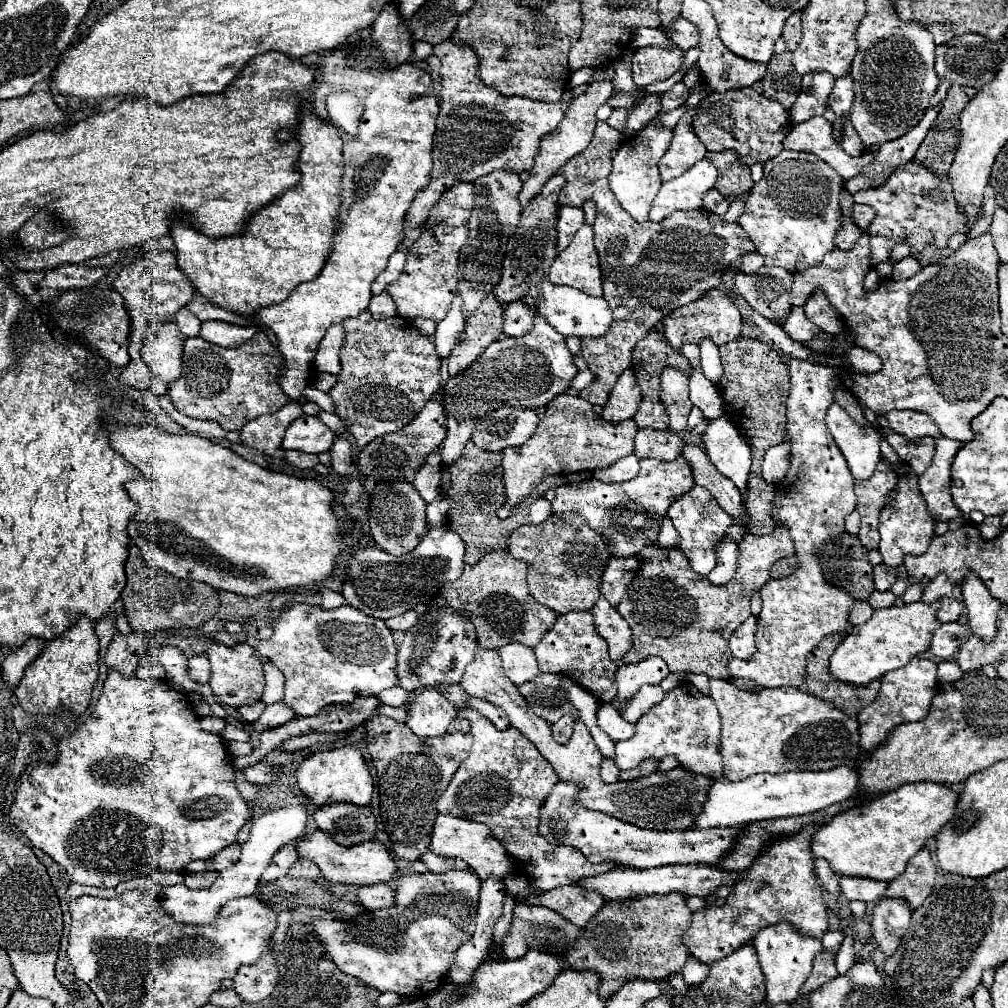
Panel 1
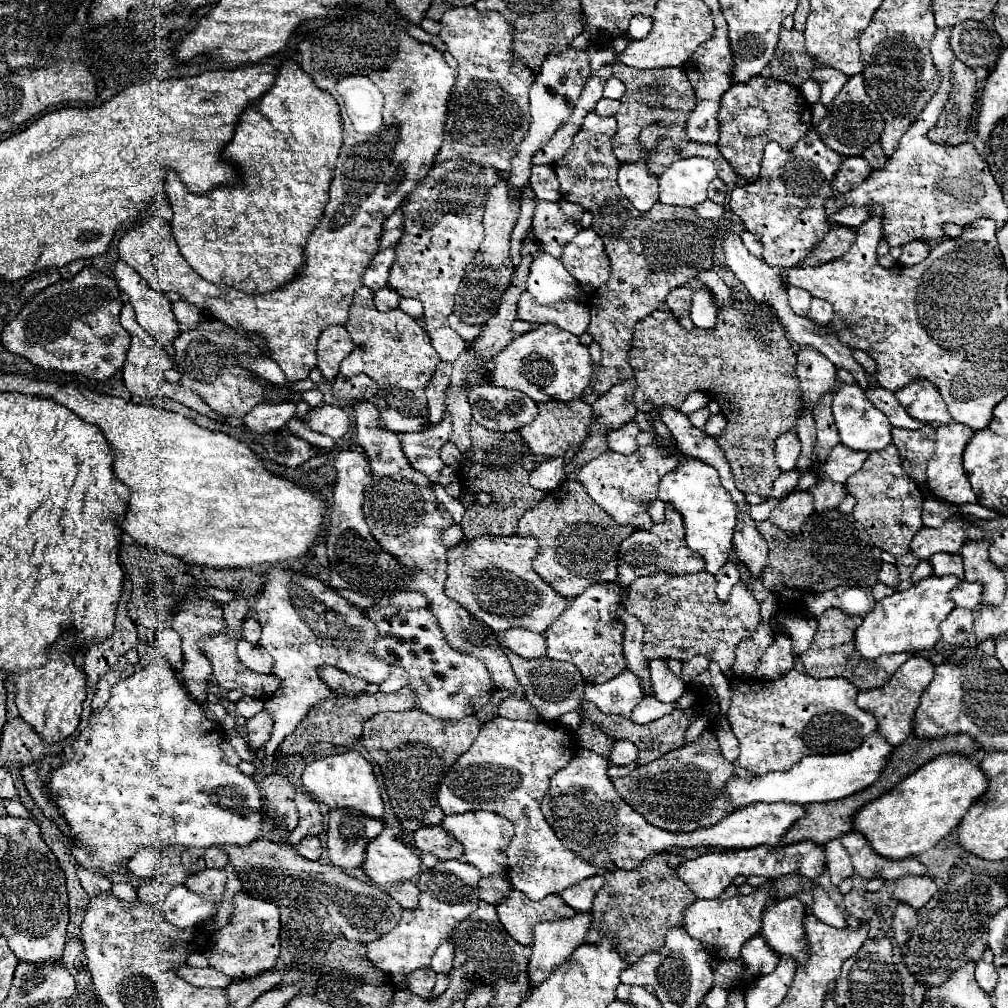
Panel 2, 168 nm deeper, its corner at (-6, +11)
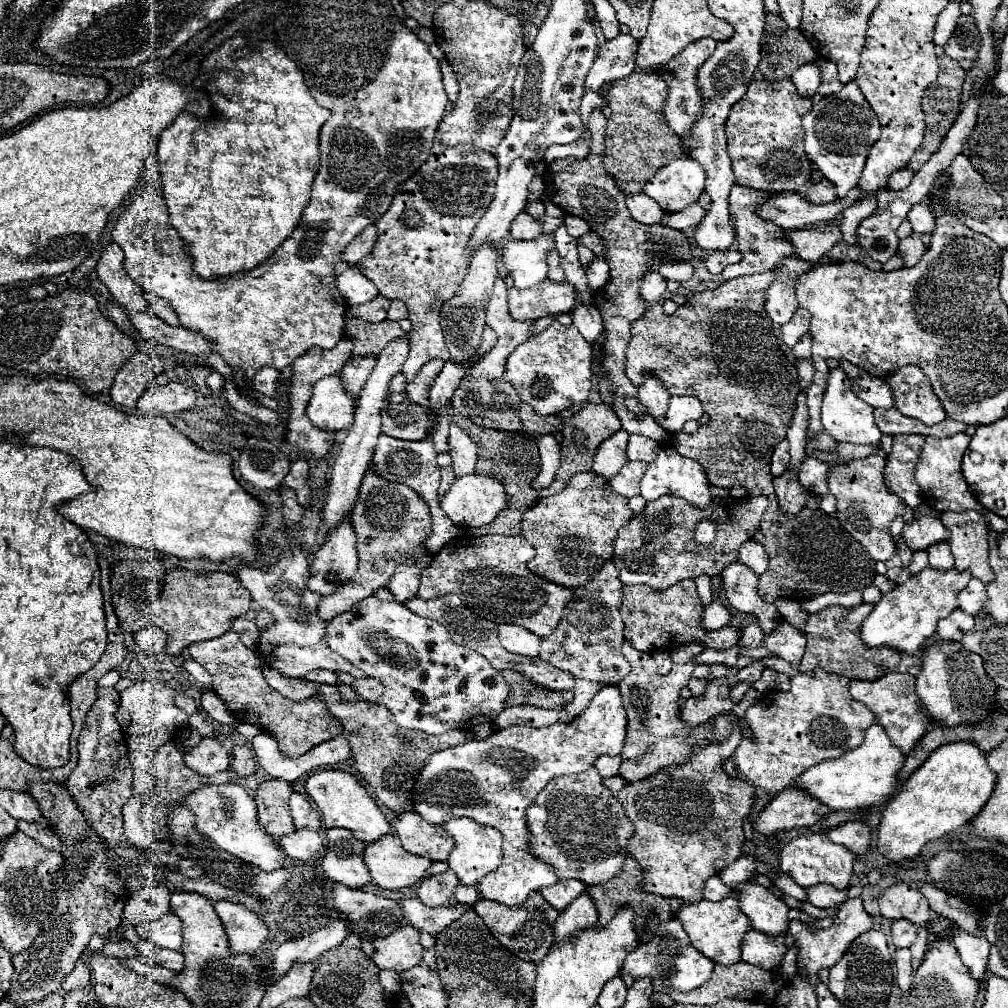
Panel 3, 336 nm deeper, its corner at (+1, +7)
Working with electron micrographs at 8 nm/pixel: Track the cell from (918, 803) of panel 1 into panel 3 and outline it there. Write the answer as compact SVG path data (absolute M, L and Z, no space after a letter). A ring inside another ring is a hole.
M951 742L939 746L939 750L935 750L935 754L931 754L915 774L911 774L883 810L877 850L893 862L915 858L929 840L941 838L977 816L993 792L995 780L997 776L987 764L987 754L977 750L975 744Z

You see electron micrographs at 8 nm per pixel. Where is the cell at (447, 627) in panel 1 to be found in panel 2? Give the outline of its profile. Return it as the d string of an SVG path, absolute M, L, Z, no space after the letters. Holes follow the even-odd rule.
M392 666L392 670L390 670L390 678L388 678L386 682L382 682L382 684L380 684L380 692L390 694L390 692L400 690L400 688L402 688L402 686L406 686L406 684L408 684L408 674L406 674L402 668Z

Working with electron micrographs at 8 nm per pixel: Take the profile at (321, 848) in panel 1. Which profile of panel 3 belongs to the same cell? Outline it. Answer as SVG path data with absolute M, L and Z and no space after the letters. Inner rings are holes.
M391 834L365 848L365 864L371 870L373 882L387 890L415 886L425 876L431 862L431 858L405 852L399 838Z

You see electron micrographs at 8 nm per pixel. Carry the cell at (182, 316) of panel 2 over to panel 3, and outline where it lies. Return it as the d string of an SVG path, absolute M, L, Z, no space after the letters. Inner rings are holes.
M157 298L157 302L149 304L147 312L157 314L157 316L159 316L161 320L165 320L169 326L179 326L179 318L177 318L177 314L173 312L171 304L169 304L167 300L163 300L163 298Z

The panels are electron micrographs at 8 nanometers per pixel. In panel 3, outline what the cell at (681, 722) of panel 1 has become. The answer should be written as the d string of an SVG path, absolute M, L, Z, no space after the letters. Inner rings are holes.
M599 756L595 760L595 768L597 772L603 776L603 778L611 778L617 774L619 770L619 764L621 764L621 758L619 756Z

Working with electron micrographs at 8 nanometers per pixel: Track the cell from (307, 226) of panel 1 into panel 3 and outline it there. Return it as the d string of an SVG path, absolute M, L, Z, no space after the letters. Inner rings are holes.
M243 30L213 50L203 60L199 74L207 76L207 84L203 86L203 90L209 94L209 102L213 102L213 116L199 120L189 112L179 114L177 122L167 126L159 136L159 170L161 170L161 184L163 184L163 194L165 194L165 202L169 208L171 224L175 226L179 236L189 244L191 256L195 260L193 262L195 272L205 280L213 280L213 278L227 276L233 272L247 272L247 270L259 266L277 250L279 242L283 242L287 236L291 236L291 232L295 230L297 220L303 214L303 208L307 206L309 196L311 196L311 184L313 184L313 178L319 168L319 130L321 130L323 122L331 116L331 112L327 108L321 108L313 100L309 88L305 86L303 72L299 70L299 66L293 60L287 58L283 48L279 48L277 44L273 44L269 40L251 44Z

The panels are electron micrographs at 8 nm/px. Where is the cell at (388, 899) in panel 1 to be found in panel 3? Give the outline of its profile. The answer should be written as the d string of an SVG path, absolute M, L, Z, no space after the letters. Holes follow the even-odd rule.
M403 898L399 902L399 906L401 906L401 910L403 910L403 914L405 914L405 918L409 920L411 926L415 926L417 930L425 930L433 936L443 932L451 922L461 918L463 912L465 912L463 904L429 908L419 898Z

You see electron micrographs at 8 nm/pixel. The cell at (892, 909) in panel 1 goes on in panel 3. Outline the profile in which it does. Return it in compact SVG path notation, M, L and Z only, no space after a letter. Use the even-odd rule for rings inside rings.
M895 920L891 926L891 938L897 948L909 948L915 942L917 926L907 920Z

